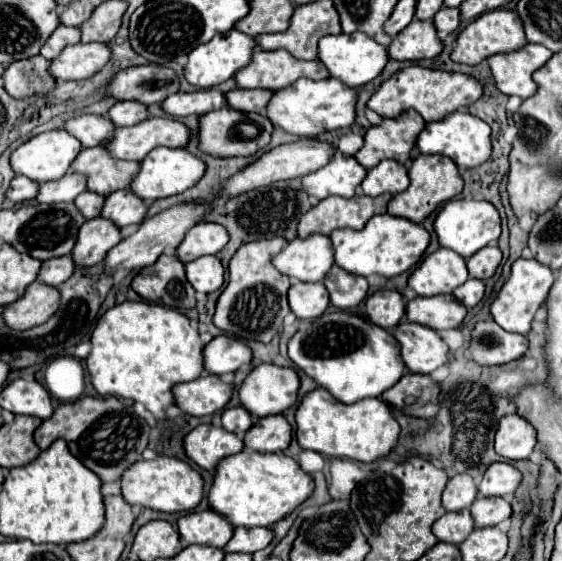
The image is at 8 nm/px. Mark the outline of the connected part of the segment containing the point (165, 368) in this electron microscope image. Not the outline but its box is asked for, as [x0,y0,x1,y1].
[86,302,204,420]

